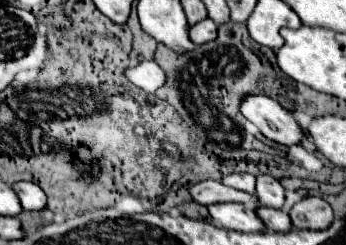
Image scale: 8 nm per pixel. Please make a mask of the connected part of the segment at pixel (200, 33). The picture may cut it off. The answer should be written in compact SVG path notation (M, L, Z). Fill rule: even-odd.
M206 18L190 28L190 38L194 38L196 44L204 44L204 42L214 40L216 32L218 32L218 26L210 18Z

